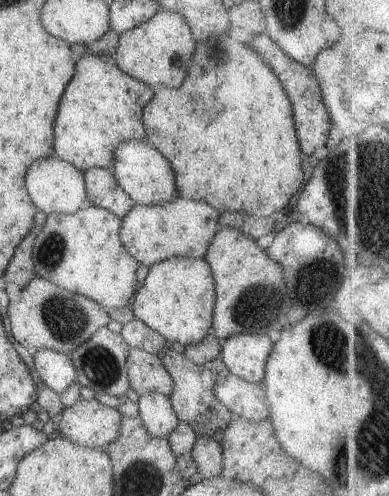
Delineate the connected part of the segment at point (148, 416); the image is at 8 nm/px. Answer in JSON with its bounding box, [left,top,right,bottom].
[138,392,179,438]

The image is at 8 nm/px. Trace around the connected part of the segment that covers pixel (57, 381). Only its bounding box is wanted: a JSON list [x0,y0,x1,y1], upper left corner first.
[33,349,75,393]

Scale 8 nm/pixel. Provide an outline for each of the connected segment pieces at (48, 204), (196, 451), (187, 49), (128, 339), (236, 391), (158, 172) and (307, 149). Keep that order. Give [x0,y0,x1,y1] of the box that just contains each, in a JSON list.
[[25,154,86,213],[190,437,222,479],[113,8,195,88],[120,318,168,355],[214,375,270,422],[107,139,177,205],[247,34,332,156]]

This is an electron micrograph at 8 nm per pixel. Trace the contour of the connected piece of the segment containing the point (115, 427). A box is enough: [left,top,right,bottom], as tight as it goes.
[58,398,121,449]

